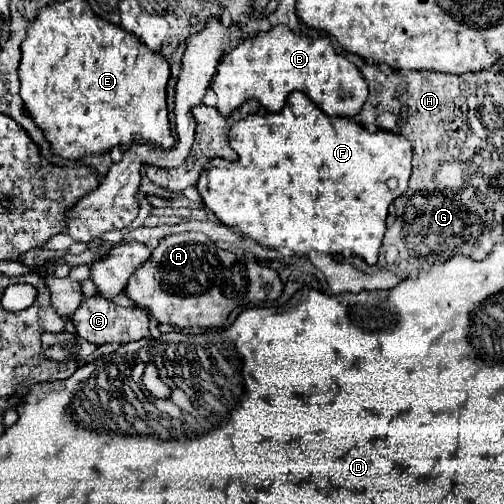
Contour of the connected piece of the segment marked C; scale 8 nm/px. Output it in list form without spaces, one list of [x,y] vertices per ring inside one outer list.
[[[93,296],[81,302],[77,312],[71,316],[77,336],[85,338],[87,342],[93,342],[97,346],[101,344],[127,344],[131,340],[149,338],[149,316],[143,308],[123,308],[113,304],[111,300],[101,300],[101,296]]]

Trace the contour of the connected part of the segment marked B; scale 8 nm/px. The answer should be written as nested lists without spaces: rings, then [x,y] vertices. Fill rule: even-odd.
[[[283,24],[273,26],[271,30],[261,32],[251,40],[243,40],[233,52],[225,54],[217,68],[217,74],[211,80],[211,90],[217,94],[217,110],[223,116],[229,116],[235,108],[239,108],[247,100],[259,100],[259,104],[267,112],[279,112],[285,106],[289,92],[295,90],[307,94],[327,116],[341,116],[341,118],[353,118],[367,100],[367,84],[361,72],[345,56],[333,50],[329,38],[299,38],[289,28],[283,28]]]

